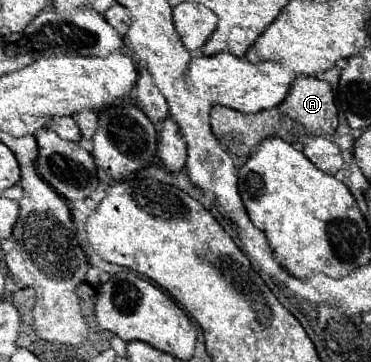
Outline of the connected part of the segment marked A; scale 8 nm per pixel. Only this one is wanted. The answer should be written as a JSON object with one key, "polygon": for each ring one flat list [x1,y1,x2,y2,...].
{"polygon":[[296,77,294,85,286,97,286,101,274,109,266,109,254,115,244,115,230,107,212,105,212,131,224,149,238,157,248,157,256,147,270,137,280,137,292,145,296,145,296,123,302,125,312,137,324,131,324,135,332,135,338,129,338,109,334,102,330,85,318,77]]}

